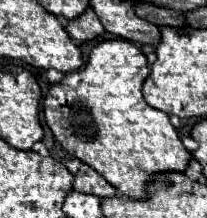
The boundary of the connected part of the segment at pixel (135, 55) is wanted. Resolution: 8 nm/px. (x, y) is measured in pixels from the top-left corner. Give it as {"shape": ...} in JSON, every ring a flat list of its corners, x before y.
{"shape":[[103,40,93,46,89,52,89,60,77,72,67,72,61,82,51,84,45,100,43,100,43,116,47,126,51,128,53,136,61,142,61,146,79,158,81,162,89,164,97,170,111,186,115,186,121,194,131,198,145,198,145,184,149,182,151,174,167,172,167,170,185,170,189,162,189,152,181,144,177,130,171,126,169,116,161,110,151,108,141,94,141,84,149,74,147,58,143,52,127,42,127,40]]}

